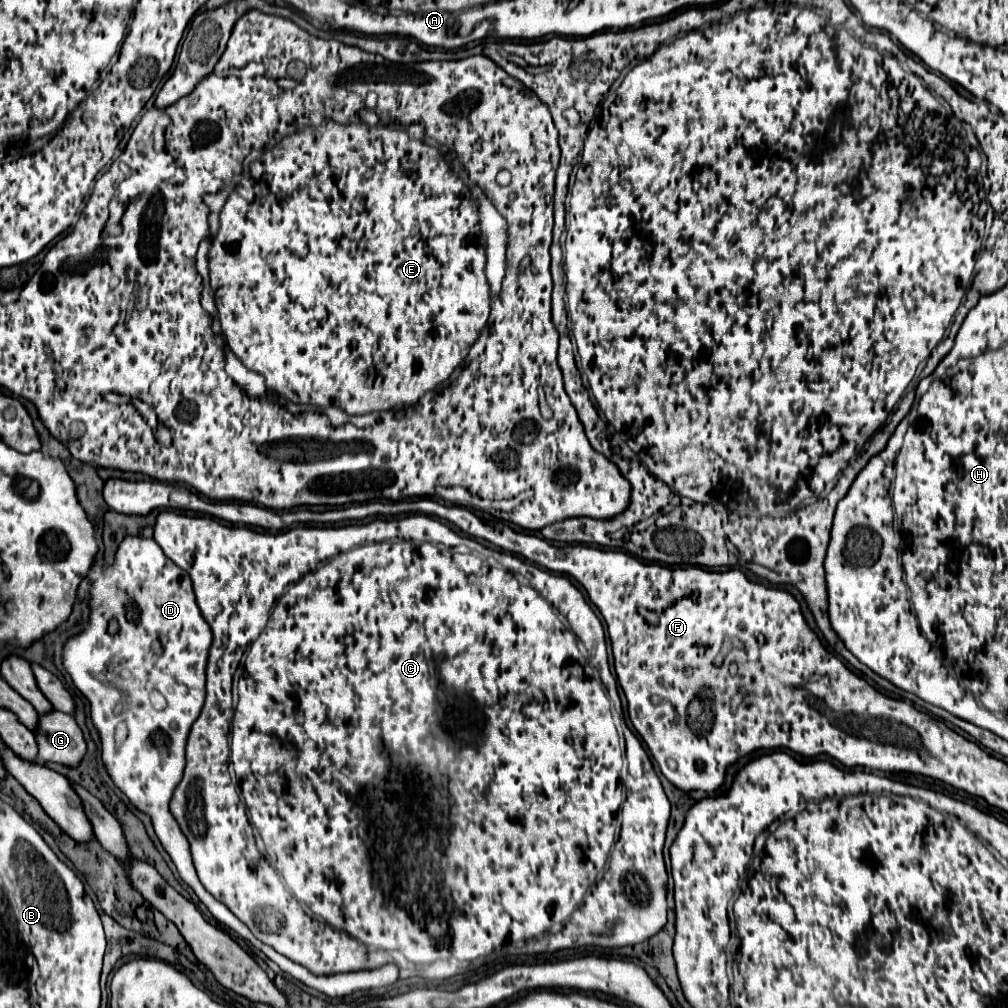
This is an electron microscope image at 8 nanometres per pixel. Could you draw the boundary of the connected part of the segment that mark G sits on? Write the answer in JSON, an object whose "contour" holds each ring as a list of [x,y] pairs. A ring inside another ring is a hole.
{"contour":[[[50,712],[38,722],[40,762],[58,762],[70,768],[80,766],[86,756],[86,740],[76,720],[64,712]]]}

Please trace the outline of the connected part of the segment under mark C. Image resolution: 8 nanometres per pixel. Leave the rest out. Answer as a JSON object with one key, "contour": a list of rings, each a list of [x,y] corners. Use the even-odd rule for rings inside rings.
{"contour":[[[164,510],[156,518],[154,540],[160,544],[164,554],[178,568],[182,568],[184,572],[190,574],[194,594],[196,594],[196,602],[200,606],[204,620],[210,624],[210,630],[212,630],[212,644],[210,644],[208,664],[206,664],[206,676],[208,676],[206,678],[206,704],[204,704],[198,720],[192,724],[192,730],[190,730],[190,736],[188,736],[188,746],[186,746],[186,760],[188,760],[186,770],[184,770],[184,778],[180,780],[180,784],[174,790],[174,796],[172,796],[172,802],[170,802],[170,812],[176,818],[180,830],[188,836],[190,854],[192,854],[198,878],[204,884],[204,888],[216,900],[226,904],[228,910],[238,920],[242,920],[258,940],[262,940],[264,944],[270,944],[276,952],[292,958],[292,962],[302,964],[304,968],[308,968],[314,974],[326,976],[326,974],[338,974],[338,972],[368,970],[368,968],[376,968],[376,966],[382,966],[382,964],[394,963],[399,968],[399,978],[405,980],[407,978],[402,978],[402,968],[426,966],[426,964],[434,964],[438,960],[456,958],[460,962],[466,962],[468,964],[467,972],[477,969],[488,961],[488,956],[496,958],[498,954],[494,954],[494,950],[506,952],[506,954],[536,954],[544,953],[546,950],[556,952],[556,950],[580,948],[580,946],[620,948],[620,946],[640,944],[640,942],[648,940],[650,936],[658,934],[664,928],[666,912],[668,912],[668,904],[666,904],[668,874],[666,866],[664,866],[664,858],[662,858],[662,848],[664,848],[664,838],[666,838],[668,818],[670,818],[670,802],[664,794],[660,778],[654,772],[646,750],[642,748],[637,736],[634,733],[632,734],[631,730],[627,730],[621,700],[618,690],[616,690],[616,680],[610,674],[610,666],[608,666],[606,638],[604,638],[602,622],[598,620],[594,610],[586,604],[582,592],[566,576],[552,574],[548,570],[534,566],[534,564],[526,564],[517,555],[493,550],[480,544],[474,538],[460,536],[450,526],[425,514],[408,514],[402,520],[374,520],[374,522],[368,522],[368,524],[348,524],[348,526],[334,526],[334,528],[292,528],[292,530],[280,532],[280,534],[268,534],[268,532],[264,534],[264,532],[256,532],[256,530],[250,530],[250,528],[244,528],[244,526],[242,528],[228,528],[228,526],[222,526],[220,522],[216,522],[212,518],[204,518],[204,516],[186,516],[186,514],[178,514],[178,512],[172,512],[172,510]],[[516,574],[524,576],[528,580],[528,584],[518,582]],[[244,654],[246,654],[244,675],[240,678],[238,706],[234,710],[232,708],[232,678],[234,678],[234,672],[236,672]],[[616,729],[618,732],[630,731],[630,734],[624,734],[625,756],[628,760],[628,764],[624,768],[624,780],[622,780],[622,750],[620,750],[620,744],[618,744]],[[304,906],[308,906],[316,916],[322,916],[322,920],[316,920],[310,914],[306,914]]]}

